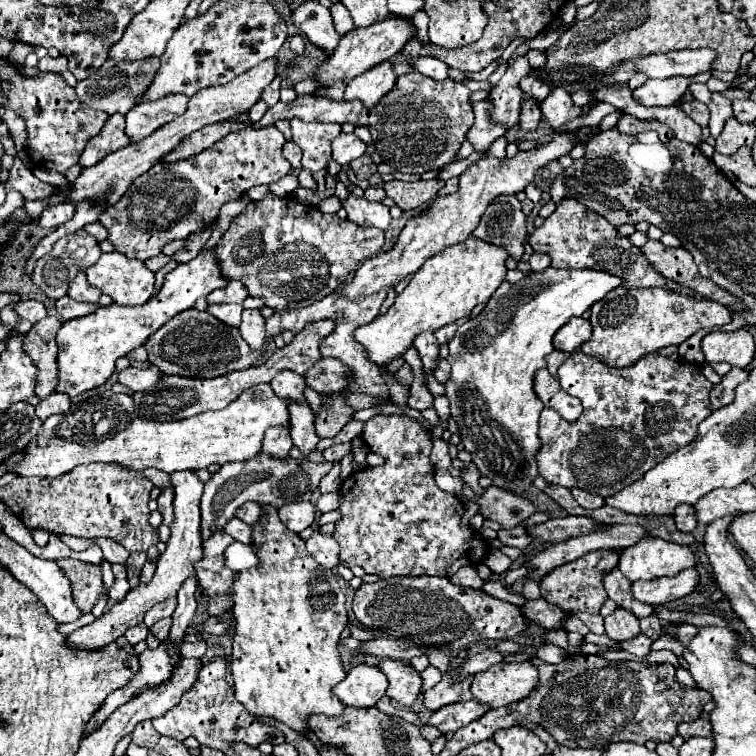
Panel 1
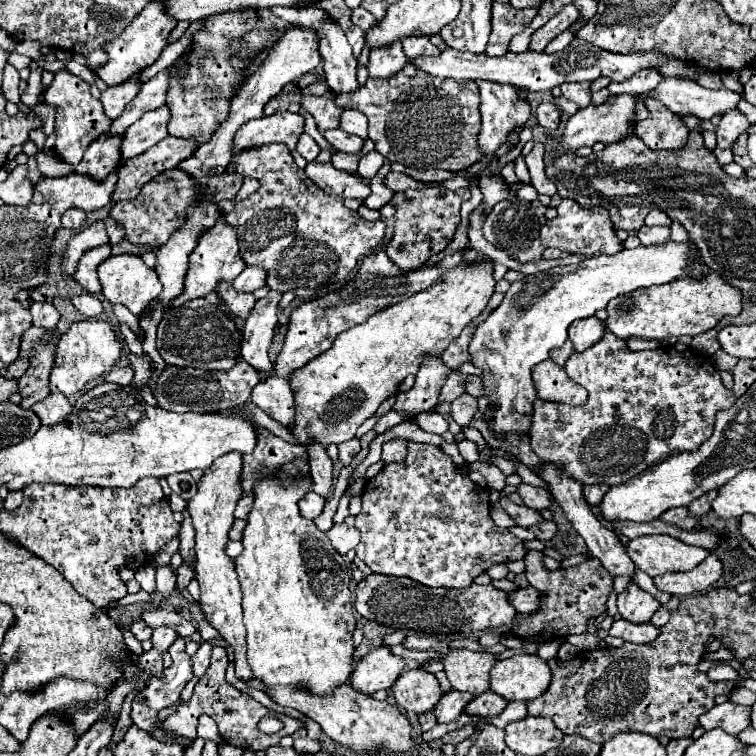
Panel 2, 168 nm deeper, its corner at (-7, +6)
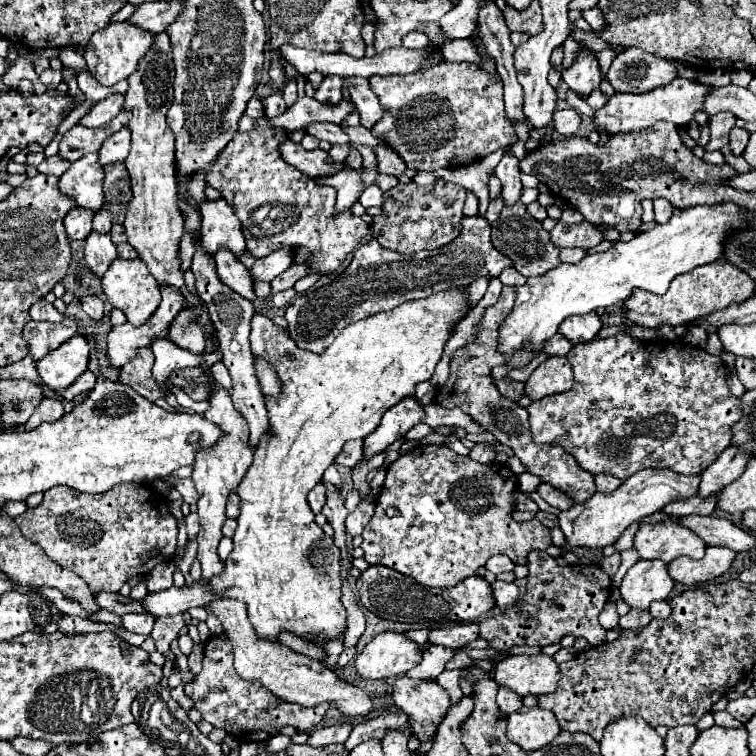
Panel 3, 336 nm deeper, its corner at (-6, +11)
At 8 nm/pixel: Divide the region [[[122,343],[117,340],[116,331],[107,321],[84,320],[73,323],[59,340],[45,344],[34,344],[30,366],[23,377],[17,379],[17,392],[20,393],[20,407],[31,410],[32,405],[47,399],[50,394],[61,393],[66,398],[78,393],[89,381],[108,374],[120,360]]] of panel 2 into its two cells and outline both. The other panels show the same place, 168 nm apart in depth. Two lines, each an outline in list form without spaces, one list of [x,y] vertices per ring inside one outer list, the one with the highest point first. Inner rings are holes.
[[[84,320],[73,323],[66,333],[60,336],[57,342],[54,366],[50,373],[50,392],[51,394],[61,393],[66,398],[69,395],[78,393],[83,389],[89,381],[108,374],[108,372],[116,366],[120,360],[122,352],[122,343],[117,340],[116,331],[109,325],[107,321],[97,320]]]
[[[57,342],[34,344],[30,366],[23,377],[17,379],[20,407],[31,410],[32,405],[50,396],[50,373],[54,366]]]

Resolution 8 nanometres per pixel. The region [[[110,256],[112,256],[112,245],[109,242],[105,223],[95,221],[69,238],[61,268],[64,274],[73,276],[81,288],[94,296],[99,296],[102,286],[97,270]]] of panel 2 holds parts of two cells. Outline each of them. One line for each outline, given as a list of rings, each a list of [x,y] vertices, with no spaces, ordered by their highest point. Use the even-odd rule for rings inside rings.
[[[95,221],[92,225],[73,235],[69,238],[67,250],[65,250],[63,261],[61,261],[64,274],[73,276],[77,263],[84,253],[107,243],[109,243],[109,238],[103,221]]]
[[[109,243],[95,247],[87,251],[79,259],[76,267],[76,272],[73,273],[74,279],[81,285],[81,288],[92,293],[94,296],[99,296],[102,292],[102,286],[97,274],[98,267],[112,256],[112,245]]]

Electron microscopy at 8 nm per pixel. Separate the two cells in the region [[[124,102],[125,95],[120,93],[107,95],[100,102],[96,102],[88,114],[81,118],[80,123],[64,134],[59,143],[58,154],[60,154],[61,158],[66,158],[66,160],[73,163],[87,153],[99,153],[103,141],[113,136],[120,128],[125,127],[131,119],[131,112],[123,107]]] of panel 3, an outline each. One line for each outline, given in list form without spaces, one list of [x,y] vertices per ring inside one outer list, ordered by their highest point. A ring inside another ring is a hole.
[[[116,93],[107,95],[106,98],[96,102],[80,120],[80,124],[86,127],[95,128],[107,124],[112,118],[124,109],[125,95]]]
[[[121,109],[119,114],[103,126],[90,128],[78,123],[64,134],[59,143],[58,154],[73,163],[87,153],[99,153],[103,141],[125,127],[130,119],[131,112]]]

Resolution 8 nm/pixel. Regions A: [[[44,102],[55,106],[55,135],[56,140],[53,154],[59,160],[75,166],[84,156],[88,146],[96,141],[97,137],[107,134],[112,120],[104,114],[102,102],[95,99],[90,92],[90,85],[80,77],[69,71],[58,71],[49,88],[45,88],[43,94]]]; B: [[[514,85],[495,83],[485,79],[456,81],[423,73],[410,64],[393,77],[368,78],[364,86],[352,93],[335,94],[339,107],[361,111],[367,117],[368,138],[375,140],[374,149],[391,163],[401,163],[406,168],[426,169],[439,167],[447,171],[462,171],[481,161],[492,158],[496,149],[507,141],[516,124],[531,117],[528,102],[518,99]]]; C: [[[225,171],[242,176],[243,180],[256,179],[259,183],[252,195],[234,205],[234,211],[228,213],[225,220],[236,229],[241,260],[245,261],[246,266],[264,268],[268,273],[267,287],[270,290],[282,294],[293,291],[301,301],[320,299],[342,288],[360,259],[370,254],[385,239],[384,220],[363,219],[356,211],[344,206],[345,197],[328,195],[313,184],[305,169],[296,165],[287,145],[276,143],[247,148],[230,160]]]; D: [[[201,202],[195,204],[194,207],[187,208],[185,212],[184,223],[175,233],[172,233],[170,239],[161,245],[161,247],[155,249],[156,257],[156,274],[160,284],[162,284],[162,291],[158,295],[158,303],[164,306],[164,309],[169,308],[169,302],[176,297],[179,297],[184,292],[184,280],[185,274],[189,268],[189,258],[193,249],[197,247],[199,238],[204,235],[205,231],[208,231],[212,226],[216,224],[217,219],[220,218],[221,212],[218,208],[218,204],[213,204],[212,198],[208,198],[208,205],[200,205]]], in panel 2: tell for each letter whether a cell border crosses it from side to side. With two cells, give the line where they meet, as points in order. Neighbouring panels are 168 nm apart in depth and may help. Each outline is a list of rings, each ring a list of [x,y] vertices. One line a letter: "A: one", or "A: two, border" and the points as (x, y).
A: one
B: two, border (475, 80), (480, 100), (478, 105), (480, 129), (476, 143), (482, 157)
C: one
D: one

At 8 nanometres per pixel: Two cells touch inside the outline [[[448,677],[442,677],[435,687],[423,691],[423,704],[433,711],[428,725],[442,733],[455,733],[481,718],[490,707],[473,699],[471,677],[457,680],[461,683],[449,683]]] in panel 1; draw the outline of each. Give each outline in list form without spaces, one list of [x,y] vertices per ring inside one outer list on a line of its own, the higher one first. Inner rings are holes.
[[[442,677],[435,687],[423,691],[424,707],[427,707],[430,711],[437,711],[440,707],[450,703],[465,702],[473,699],[473,694],[470,690],[471,677],[457,680],[461,683],[449,683],[448,677]]]
[[[475,699],[465,702],[450,703],[434,711],[428,725],[439,729],[442,733],[455,733],[457,729],[465,727],[485,715],[489,705],[479,703]]]

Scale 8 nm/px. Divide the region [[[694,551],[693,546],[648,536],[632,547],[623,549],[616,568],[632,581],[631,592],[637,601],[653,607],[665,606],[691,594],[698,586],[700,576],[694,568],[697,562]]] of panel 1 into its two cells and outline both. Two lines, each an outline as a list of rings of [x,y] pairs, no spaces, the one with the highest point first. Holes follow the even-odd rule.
[[[648,536],[622,550],[617,569],[629,581],[673,577],[696,565],[695,547]]]
[[[688,568],[673,577],[634,581],[631,592],[640,603],[659,607],[691,594],[698,586],[698,582],[700,582],[700,576],[696,569]]]

